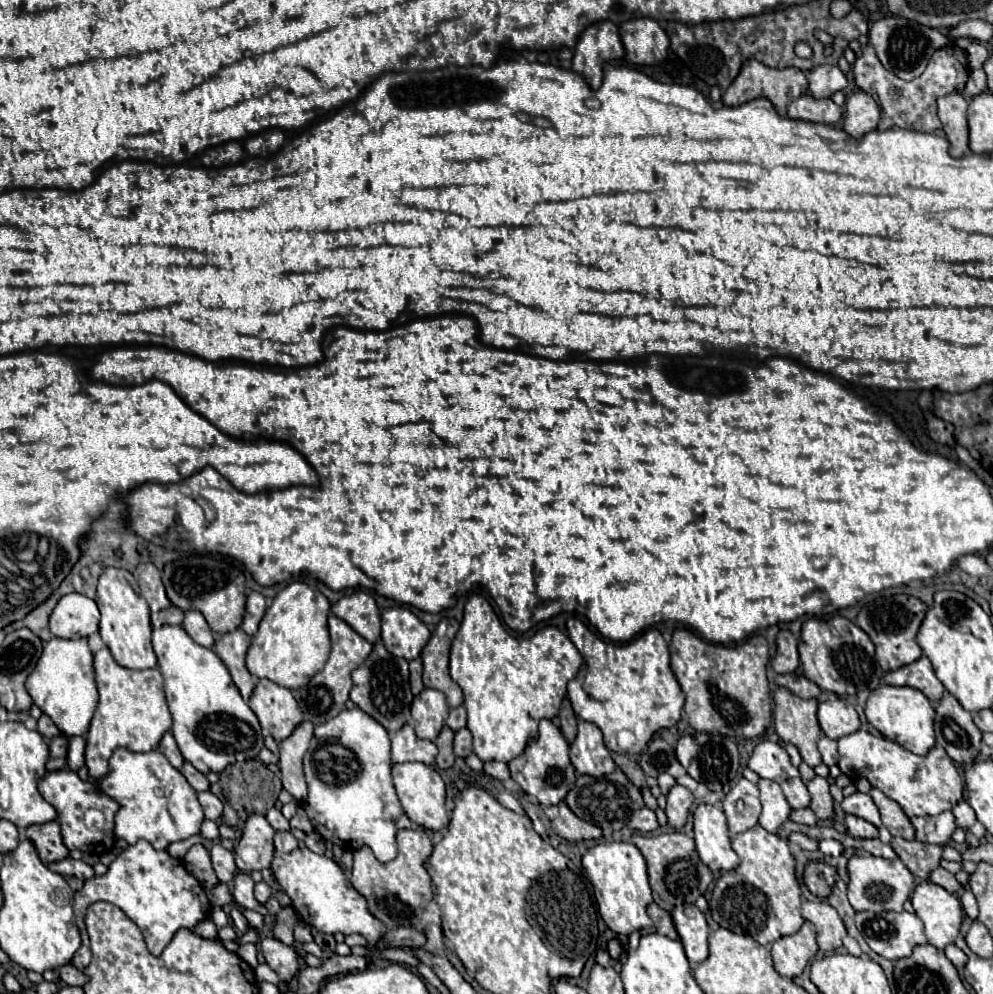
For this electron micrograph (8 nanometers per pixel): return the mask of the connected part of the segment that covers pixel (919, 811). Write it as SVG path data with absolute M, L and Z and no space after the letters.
M857 730L839 740L839 754L839 768L845 776L851 780L867 778L871 786L879 788L887 798L895 800L909 818L941 814L951 810L961 798L964 781L943 748L935 746L929 750L929 754L917 756L889 738L877 738L867 730Z

